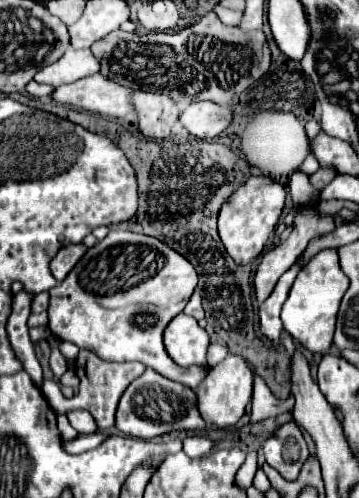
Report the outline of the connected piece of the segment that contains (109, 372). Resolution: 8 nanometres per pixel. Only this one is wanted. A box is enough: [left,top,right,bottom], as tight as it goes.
[42,350,146,430]

